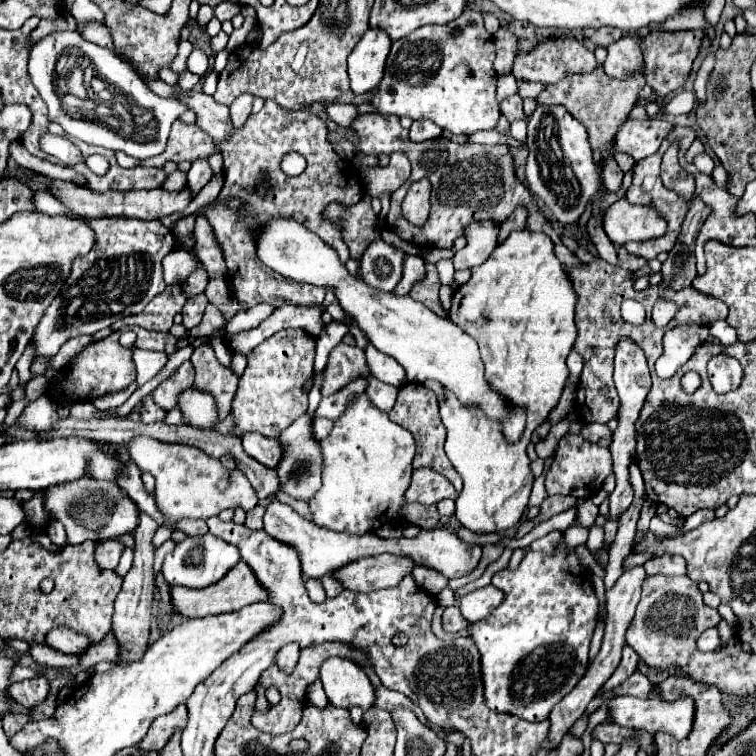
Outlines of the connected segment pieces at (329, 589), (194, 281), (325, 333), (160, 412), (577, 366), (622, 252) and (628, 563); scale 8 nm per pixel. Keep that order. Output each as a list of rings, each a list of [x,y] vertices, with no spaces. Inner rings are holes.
[[[326,574],[320,578],[322,586],[326,592],[327,597],[333,598],[339,595],[343,587],[339,581],[334,579],[330,574]]]
[[[203,268],[195,270],[195,272],[187,278],[187,282],[185,282],[185,286],[183,286],[185,296],[187,296],[187,298],[193,298],[193,296],[205,292],[205,288],[207,288],[207,280],[209,280],[209,276],[207,276],[207,272],[205,272]]]
[[[336,321],[324,327],[321,334],[316,338],[315,374],[325,368],[329,353],[342,341],[342,338],[349,333],[349,330],[347,325]]]
[[[145,396],[145,398],[141,400],[141,410],[139,410],[139,414],[141,414],[141,420],[143,420],[143,422],[159,422],[159,420],[165,418],[167,412],[165,412],[163,408],[159,408],[159,406],[153,402],[151,396]]]
[[[571,350],[571,354],[567,356],[567,368],[569,368],[569,380],[567,380],[567,384],[575,386],[577,380],[579,380],[581,368],[583,368],[583,358],[579,358],[579,354],[575,350]]]
[[[621,246],[617,252],[619,252],[619,266],[621,266],[623,270],[631,270],[631,272],[635,272],[635,270],[641,270],[641,268],[647,266],[647,260],[645,260],[645,258],[633,256],[633,254],[627,252],[623,246]]]
[[[630,553],[623,562],[623,570],[627,571],[635,566],[643,565],[647,560],[652,559],[649,554],[633,554]]]

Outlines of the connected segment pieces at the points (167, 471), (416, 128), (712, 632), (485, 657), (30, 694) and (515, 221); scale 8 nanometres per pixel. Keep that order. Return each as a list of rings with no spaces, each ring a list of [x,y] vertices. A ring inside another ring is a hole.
[[[149,436],[133,438],[129,444],[131,460],[139,466],[141,472],[149,472],[155,478],[155,504],[165,518],[165,522],[157,528],[153,542],[155,548],[171,538],[175,532],[175,524],[183,518],[201,520],[217,516],[221,510],[231,506],[241,506],[251,510],[257,504],[257,494],[243,472],[237,468],[225,470],[220,460],[207,456],[203,450],[187,444],[167,444]]]
[[[417,120],[409,128],[409,134],[411,134],[411,140],[423,142],[423,140],[433,140],[433,138],[441,136],[443,130],[439,126],[435,126],[431,120]]]
[[[709,628],[705,630],[699,640],[697,640],[697,648],[703,650],[703,652],[711,652],[711,650],[717,650],[721,646],[721,636],[719,636],[719,630],[717,628]]]
[[[563,542],[555,556],[529,550],[517,570],[499,570],[491,582],[505,592],[505,600],[493,610],[493,614],[475,622],[471,630],[471,638],[481,652],[487,706],[495,712],[515,714],[525,720],[543,720],[585,674],[589,642],[597,626],[599,612],[591,574],[577,562],[575,550],[567,550]]]
[[[37,676],[31,680],[15,682],[9,686],[9,694],[13,696],[15,702],[19,702],[25,708],[39,706],[41,702],[45,702],[49,694],[49,680],[45,676]]]
[[[517,206],[517,210],[501,224],[501,232],[499,232],[499,242],[503,242],[513,230],[521,230],[527,226],[527,210],[523,206]]]

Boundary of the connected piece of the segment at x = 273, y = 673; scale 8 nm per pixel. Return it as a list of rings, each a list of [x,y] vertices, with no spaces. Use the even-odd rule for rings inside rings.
[[[325,642],[325,644],[319,644],[319,646],[303,648],[301,654],[299,654],[299,662],[297,662],[297,666],[293,668],[291,674],[283,672],[279,666],[271,666],[271,668],[267,668],[267,670],[261,674],[261,678],[259,678],[257,684],[263,686],[263,688],[275,686],[275,688],[281,692],[281,702],[277,705],[272,705],[266,714],[259,714],[254,711],[251,718],[253,726],[257,728],[257,730],[269,732],[269,734],[273,734],[273,736],[291,732],[291,730],[299,724],[301,714],[303,714],[303,708],[305,708],[305,704],[307,704],[307,688],[319,678],[319,668],[321,668],[321,664],[323,664],[327,658],[331,658],[331,656],[343,656],[343,658],[361,662],[361,664],[365,664],[369,670],[373,670],[373,664],[371,664],[371,660],[367,658],[367,654],[363,654],[361,648],[357,650],[355,646],[349,646],[349,644],[345,644],[345,642]]]

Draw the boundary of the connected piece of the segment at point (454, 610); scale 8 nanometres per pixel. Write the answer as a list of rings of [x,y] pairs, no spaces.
[[[449,606],[449,608],[445,608],[445,612],[443,612],[443,630],[445,630],[445,632],[449,632],[449,634],[459,634],[461,630],[467,628],[467,624],[469,624],[469,622],[463,618],[459,606]]]

